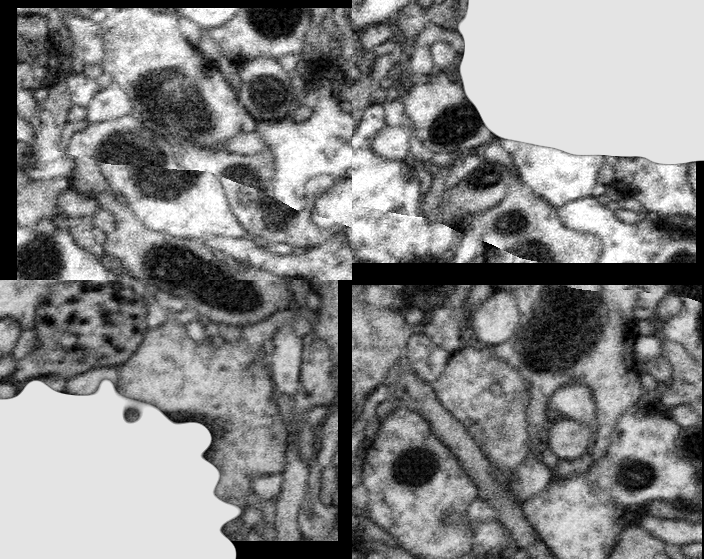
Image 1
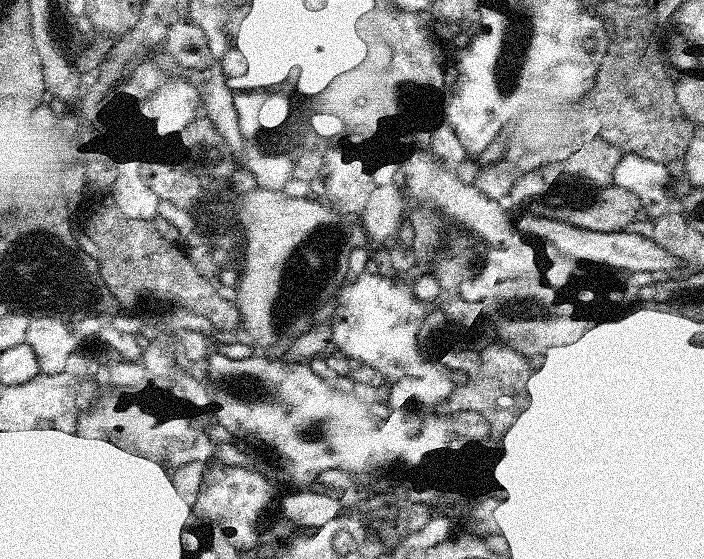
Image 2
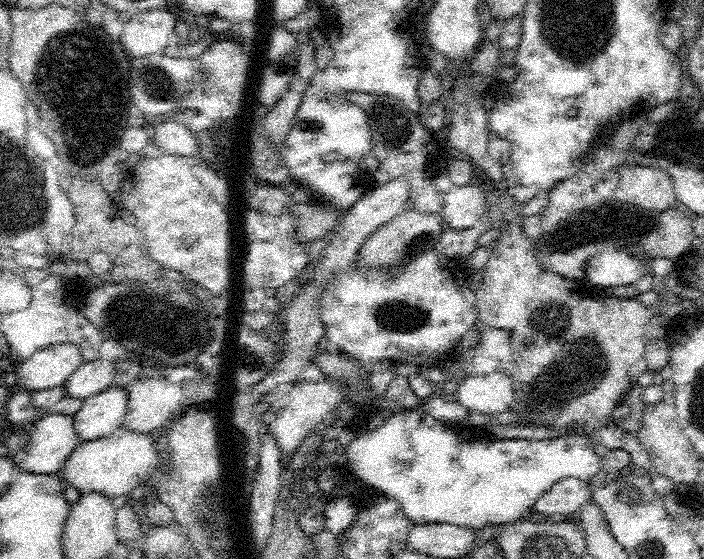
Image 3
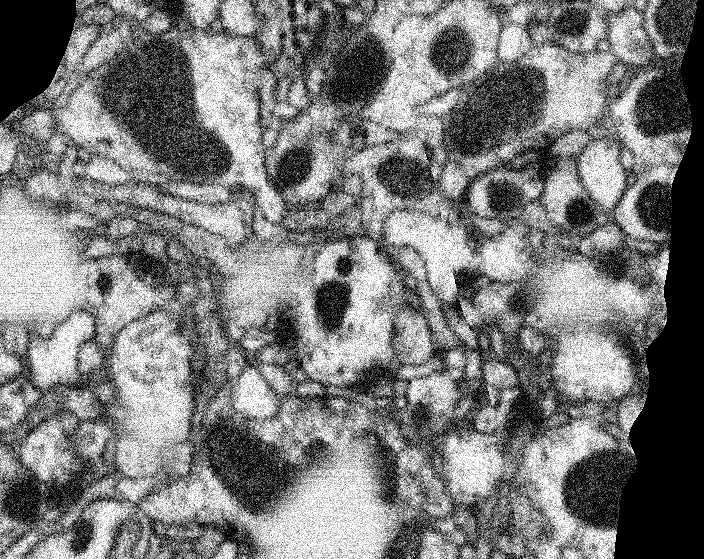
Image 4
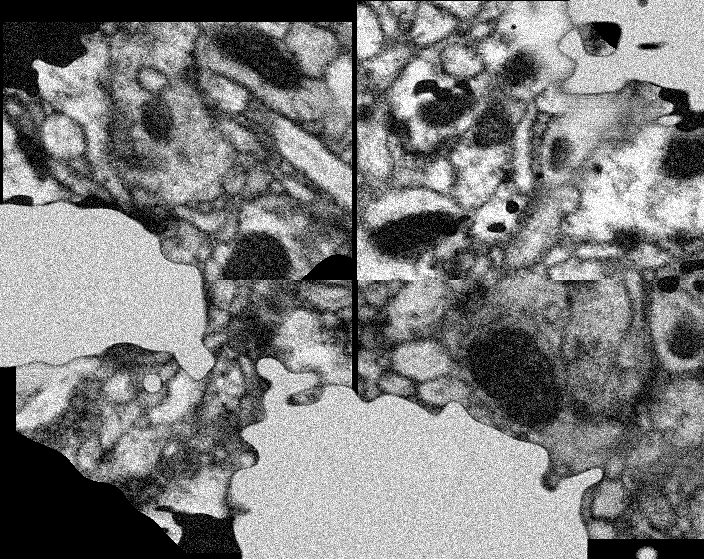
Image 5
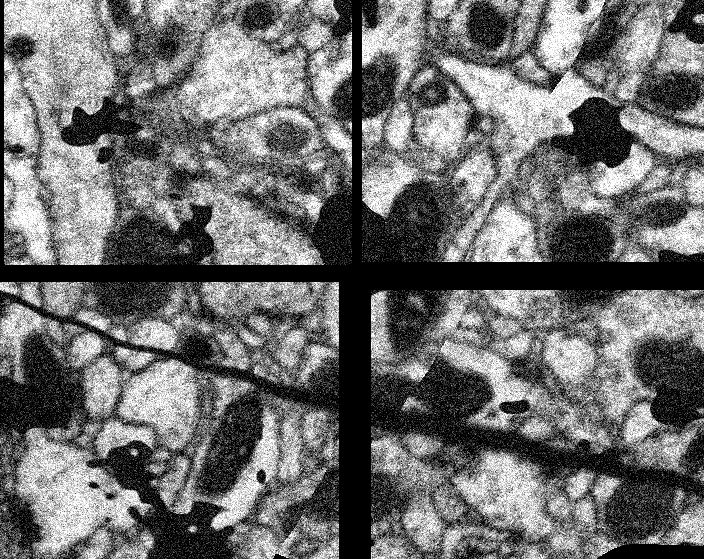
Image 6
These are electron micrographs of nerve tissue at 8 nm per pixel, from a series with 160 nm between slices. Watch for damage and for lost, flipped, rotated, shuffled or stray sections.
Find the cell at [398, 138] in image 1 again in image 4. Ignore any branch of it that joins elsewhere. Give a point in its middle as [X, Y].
[412, 343]

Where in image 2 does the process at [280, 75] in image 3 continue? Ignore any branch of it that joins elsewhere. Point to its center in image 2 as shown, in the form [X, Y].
[237, 63]

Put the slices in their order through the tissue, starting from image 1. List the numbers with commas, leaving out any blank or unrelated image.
1, 4, 3, 5, 2, 6

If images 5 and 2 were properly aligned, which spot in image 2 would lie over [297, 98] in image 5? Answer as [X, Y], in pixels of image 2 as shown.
[607, 210]

